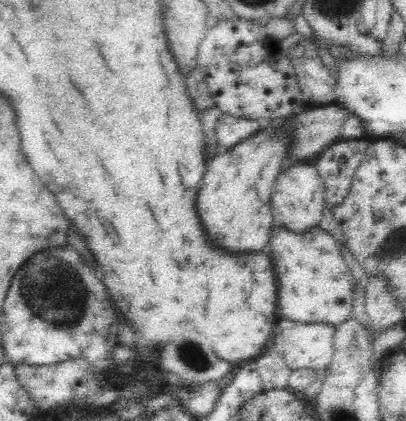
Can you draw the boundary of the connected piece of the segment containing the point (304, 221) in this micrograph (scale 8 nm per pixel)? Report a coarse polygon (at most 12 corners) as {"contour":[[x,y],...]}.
{"contour":[[312,161],[291,163],[270,195],[275,227],[307,233],[324,214]]}

